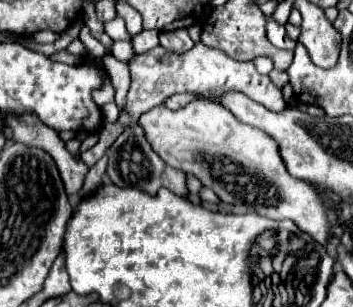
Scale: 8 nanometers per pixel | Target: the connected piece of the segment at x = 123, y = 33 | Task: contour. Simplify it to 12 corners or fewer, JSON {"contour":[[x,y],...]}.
{"contour":[[124,19],[106,21],[106,33],[118,41],[130,41]]}

